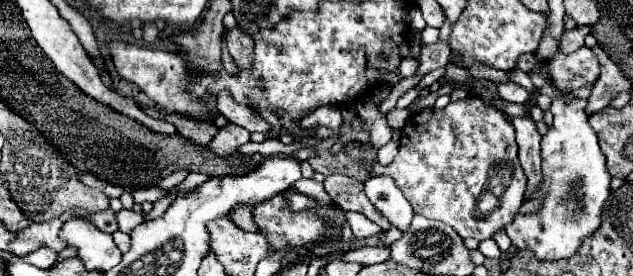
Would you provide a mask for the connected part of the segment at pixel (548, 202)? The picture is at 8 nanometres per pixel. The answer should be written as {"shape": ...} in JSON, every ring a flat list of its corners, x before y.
{"shape":[[561,92,561,96,553,100,553,128,541,138,543,184,533,198,543,198,543,208,533,216,517,216,505,228,515,248,529,248,539,260,571,258,583,238,597,230,603,202,611,192,611,176,605,170,605,156,599,150,597,134,587,122,585,100,567,104,567,96,567,92]]}

